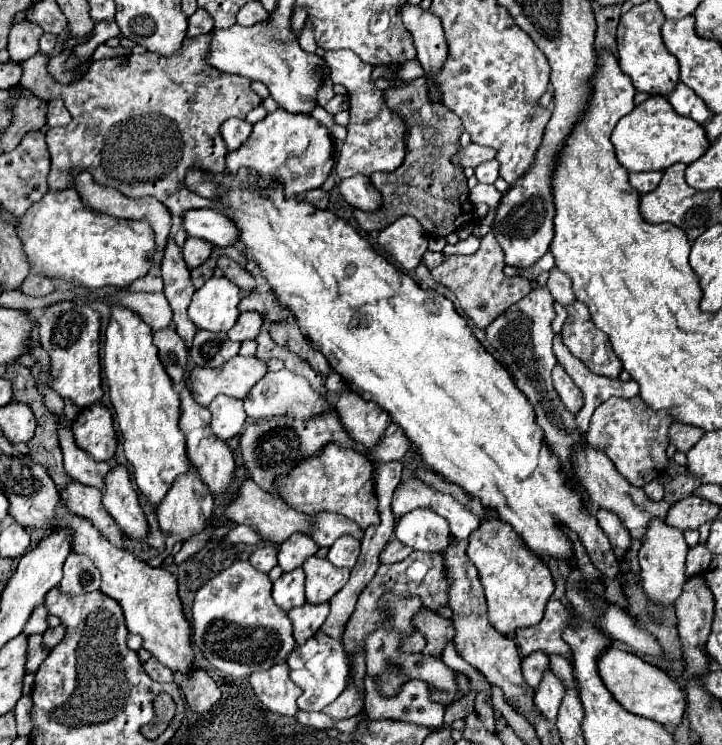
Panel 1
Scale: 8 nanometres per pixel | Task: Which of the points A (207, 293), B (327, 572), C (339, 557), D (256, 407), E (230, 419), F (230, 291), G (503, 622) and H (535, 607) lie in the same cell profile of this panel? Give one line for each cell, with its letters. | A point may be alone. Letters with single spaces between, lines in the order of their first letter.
A F
B
C
D
E
G H

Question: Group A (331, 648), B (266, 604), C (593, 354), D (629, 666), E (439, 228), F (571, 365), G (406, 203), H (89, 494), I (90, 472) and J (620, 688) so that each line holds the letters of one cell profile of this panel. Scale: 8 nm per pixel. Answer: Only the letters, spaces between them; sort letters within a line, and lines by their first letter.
A
B
C
D J
E G
F
H
I

